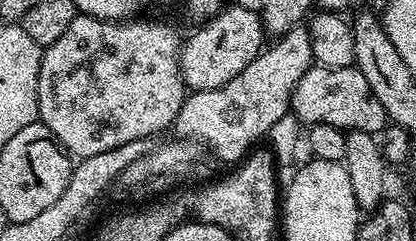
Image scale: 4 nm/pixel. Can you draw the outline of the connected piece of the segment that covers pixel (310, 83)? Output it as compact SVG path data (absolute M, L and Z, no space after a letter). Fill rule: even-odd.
M314 64L293 88L291 113L305 127L331 123L331 127L339 127L346 131L358 129L377 135L387 125L383 103L375 99L375 91L371 91L367 79L363 79L356 67L332 69L326 65Z

